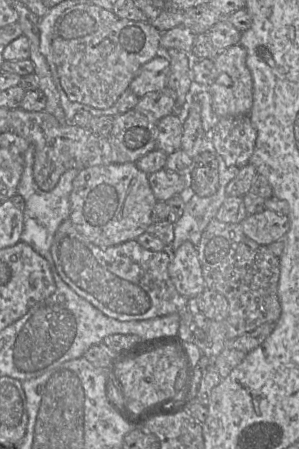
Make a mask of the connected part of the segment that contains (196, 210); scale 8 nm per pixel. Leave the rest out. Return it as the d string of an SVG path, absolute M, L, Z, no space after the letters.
M212 131L204 133L201 152L210 152L217 160L219 172L219 189L216 194L209 197L199 197L195 194L184 196L184 212L181 218L174 223L174 240L167 247L170 253L174 252L184 242L189 241L196 247L201 236L216 215L226 198L226 187L236 177L239 168L227 166L223 158L217 153L212 140Z

